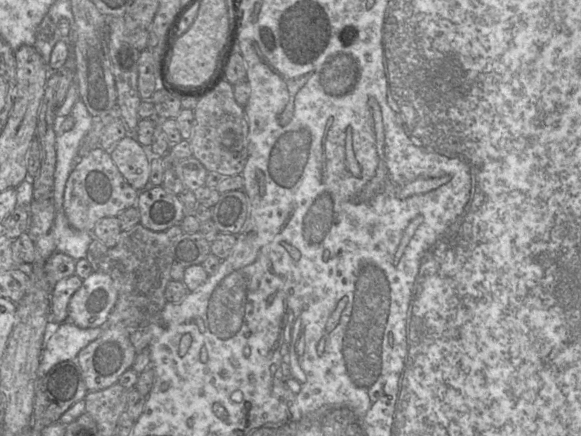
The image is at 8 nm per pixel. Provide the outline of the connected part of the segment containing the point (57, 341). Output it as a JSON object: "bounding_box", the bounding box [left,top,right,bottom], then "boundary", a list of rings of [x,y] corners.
{"bounding_box":[38,321,103,378],"boundary":[[[70,321],[61,323],[41,354],[38,378],[58,363],[77,359],[79,352],[98,338],[102,331],[103,327],[84,329]]]}

